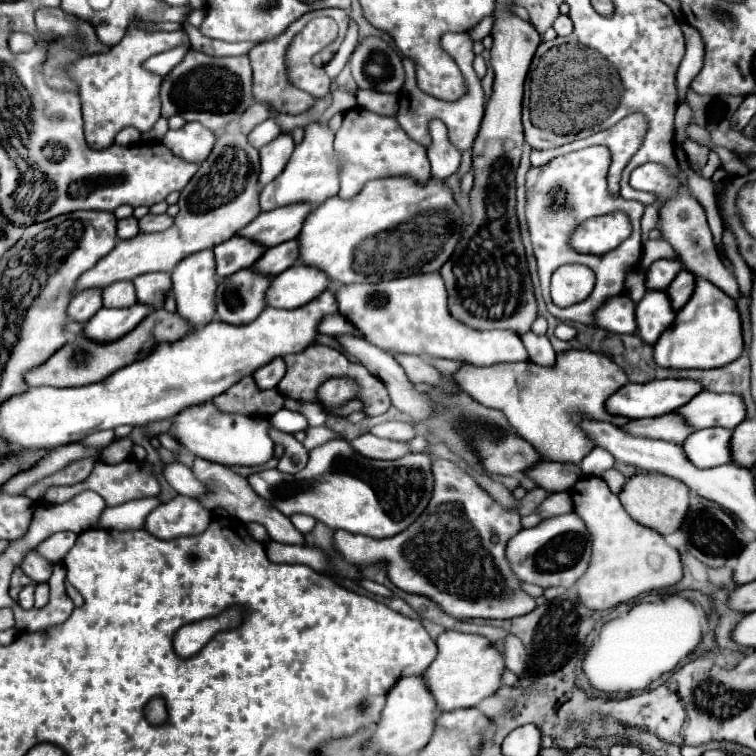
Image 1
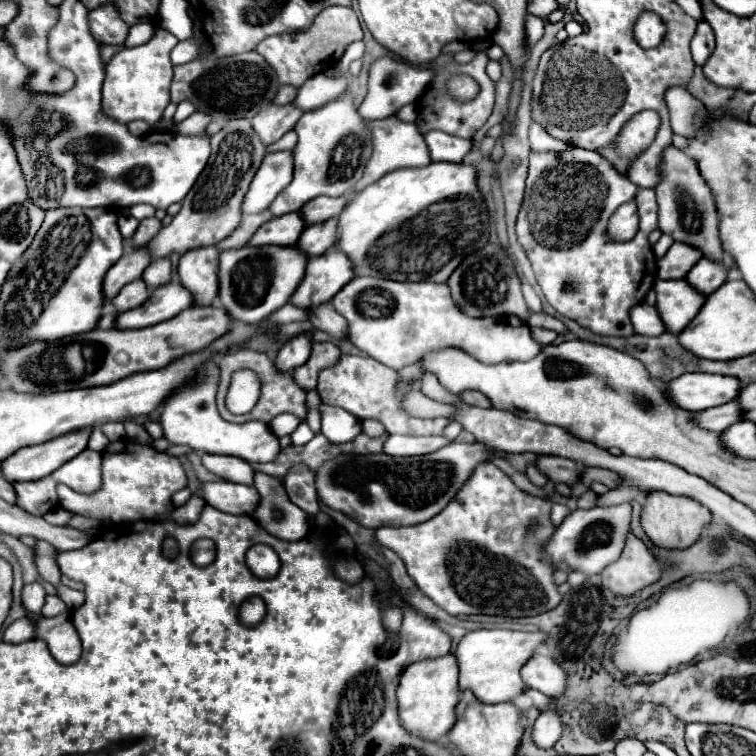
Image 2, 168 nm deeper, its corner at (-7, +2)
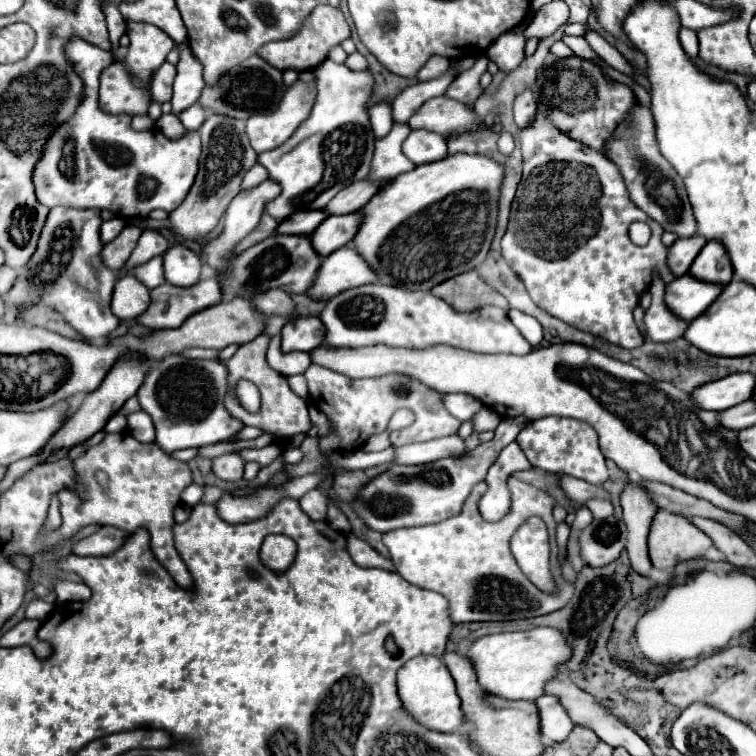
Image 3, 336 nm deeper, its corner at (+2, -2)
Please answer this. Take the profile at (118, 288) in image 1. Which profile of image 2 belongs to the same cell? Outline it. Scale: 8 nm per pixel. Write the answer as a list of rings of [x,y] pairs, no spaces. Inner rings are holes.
[[[133,280],[121,288],[121,292],[111,300],[117,312],[125,312],[129,308],[141,306],[149,296],[149,288],[145,286],[143,280]]]

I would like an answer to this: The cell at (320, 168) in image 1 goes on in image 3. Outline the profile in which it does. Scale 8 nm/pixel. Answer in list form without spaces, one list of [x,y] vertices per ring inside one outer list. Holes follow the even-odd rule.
[[[326,60],[316,70],[318,98],[310,118],[294,132],[294,136],[276,150],[258,154],[270,178],[276,180],[282,192],[264,206],[264,212],[278,222],[286,220],[294,212],[320,210],[348,184],[364,180],[370,172],[374,134],[368,120],[368,102],[372,96],[374,76],[368,70],[354,72],[344,64]]]

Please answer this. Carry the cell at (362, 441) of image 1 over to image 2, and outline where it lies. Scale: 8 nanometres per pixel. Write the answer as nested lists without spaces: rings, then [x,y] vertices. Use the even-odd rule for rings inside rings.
[[[387,436],[383,452],[389,456],[419,456],[429,454],[451,440],[443,436]]]

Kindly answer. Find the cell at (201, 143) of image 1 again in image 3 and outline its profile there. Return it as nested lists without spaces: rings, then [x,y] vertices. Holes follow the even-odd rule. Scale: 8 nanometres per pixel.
[[[194,104],[194,106],[186,108],[184,112],[180,112],[178,118],[186,130],[198,130],[202,126],[202,122],[206,120],[206,110],[200,104]]]

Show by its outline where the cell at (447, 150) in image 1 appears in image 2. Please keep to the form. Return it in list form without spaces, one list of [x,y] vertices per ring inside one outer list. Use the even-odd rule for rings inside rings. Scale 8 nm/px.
[[[431,130],[425,134],[427,148],[431,152],[433,162],[453,162],[459,164],[463,162],[465,154],[473,148],[471,140],[461,140],[457,136],[445,134],[441,130]]]

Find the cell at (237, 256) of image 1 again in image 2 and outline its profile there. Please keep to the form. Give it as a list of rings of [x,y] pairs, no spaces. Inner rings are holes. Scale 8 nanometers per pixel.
[[[293,212],[293,214],[285,214],[281,218],[273,218],[267,224],[263,224],[247,242],[247,246],[269,246],[269,244],[277,244],[277,246],[293,246],[301,234],[301,230],[305,228],[301,214]]]

